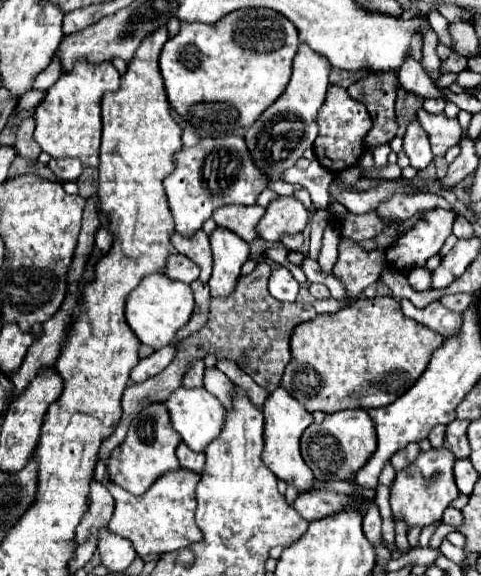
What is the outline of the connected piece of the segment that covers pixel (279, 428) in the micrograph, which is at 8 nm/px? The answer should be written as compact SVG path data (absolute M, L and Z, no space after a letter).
M283 386L275 388L269 398L263 404L263 416L265 416L265 430L263 430L263 438L265 438L265 450L263 450L263 464L281 480L285 480L287 484L295 484L299 492L307 492L311 490L311 482L313 482L313 472L311 468L305 464L305 460L301 458L299 452L299 438L303 434L303 430L313 424L313 416L311 412L307 412L307 408L297 402L289 392L285 392Z

